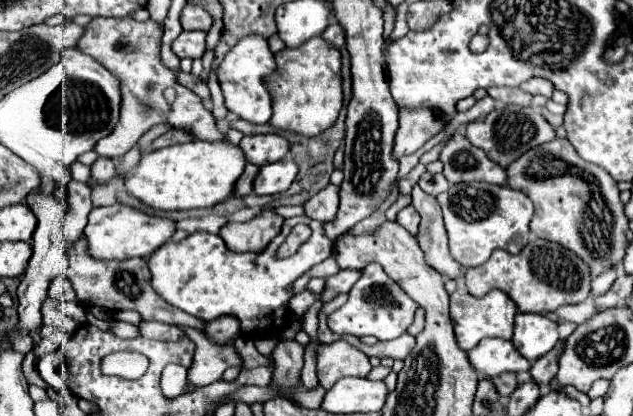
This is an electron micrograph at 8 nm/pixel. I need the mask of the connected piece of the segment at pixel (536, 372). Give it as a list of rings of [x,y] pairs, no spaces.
[[[561,338],[559,344],[557,344],[551,352],[547,352],[545,356],[541,356],[541,358],[531,366],[529,374],[531,374],[531,378],[533,378],[537,384],[549,384],[551,378],[557,374],[557,366],[559,366],[557,360],[559,360],[563,348],[565,348],[565,340]]]

